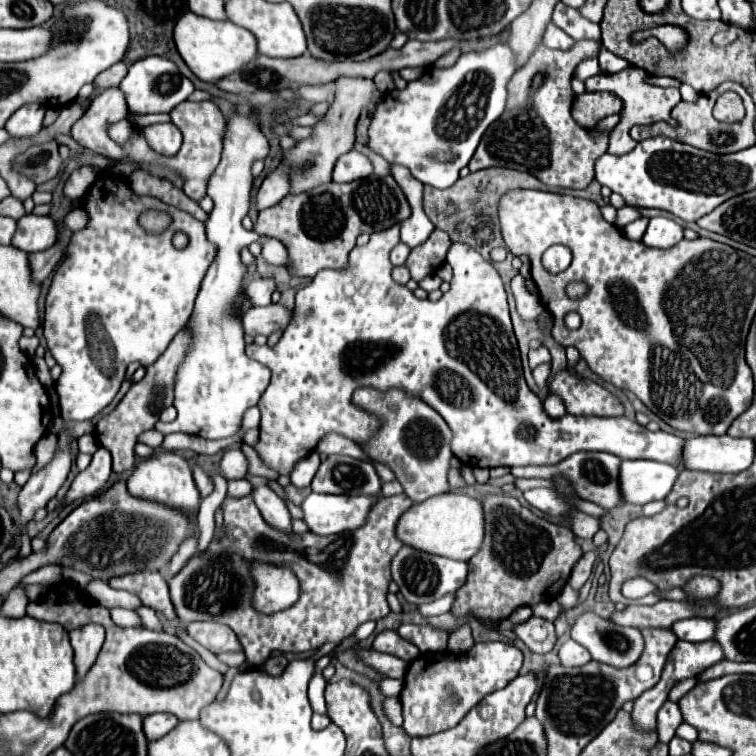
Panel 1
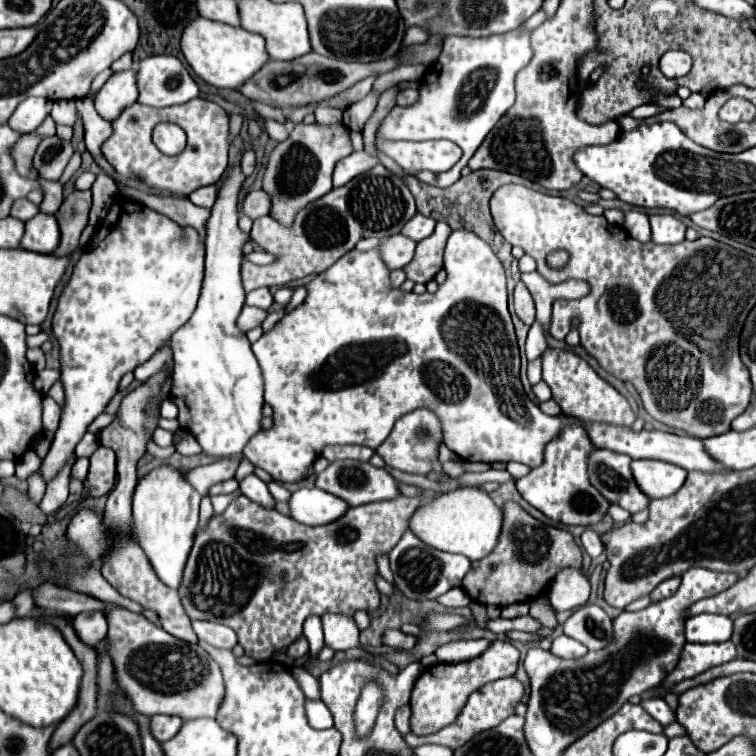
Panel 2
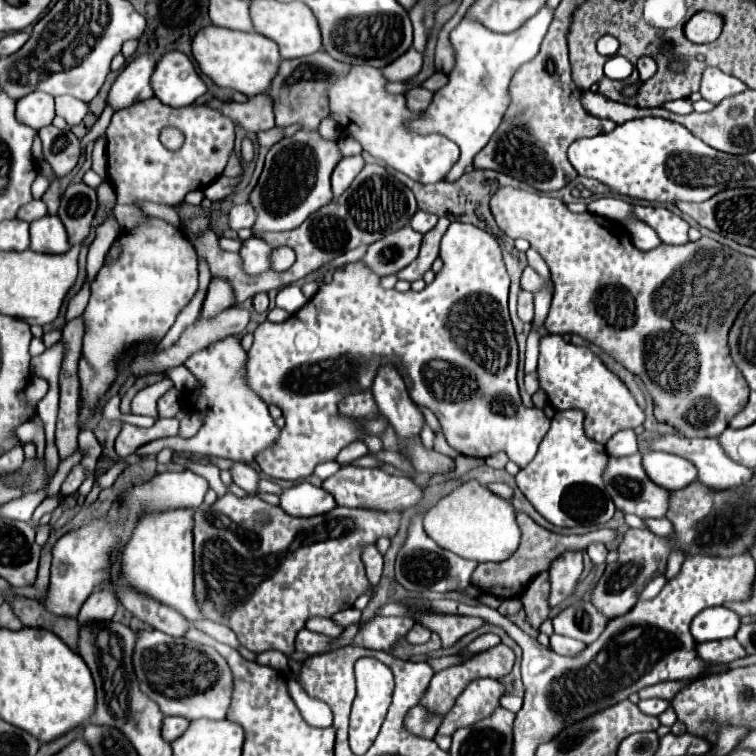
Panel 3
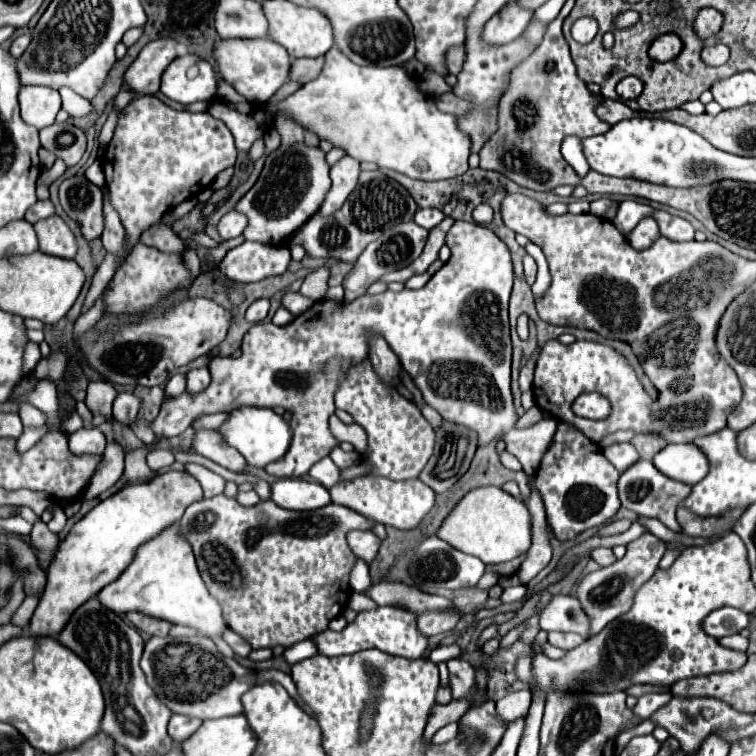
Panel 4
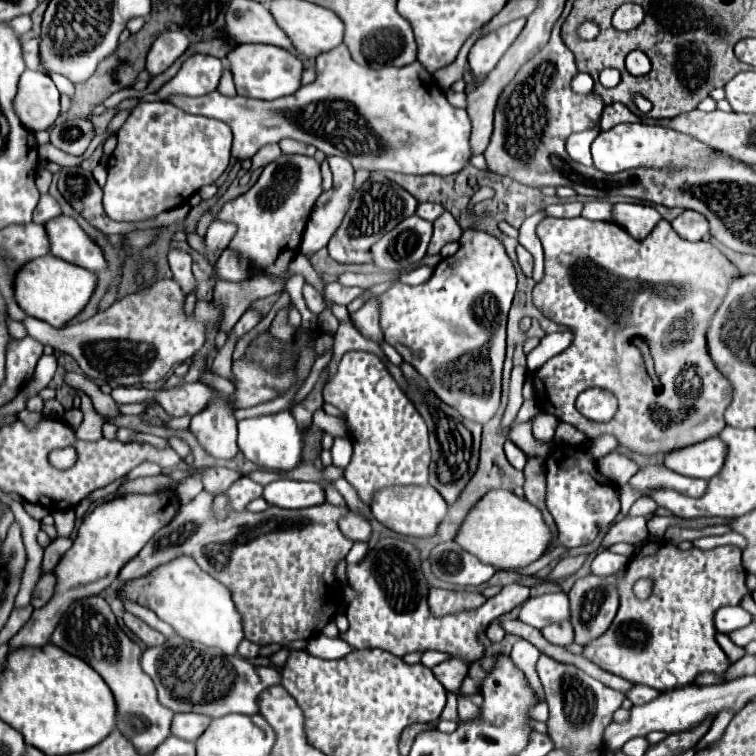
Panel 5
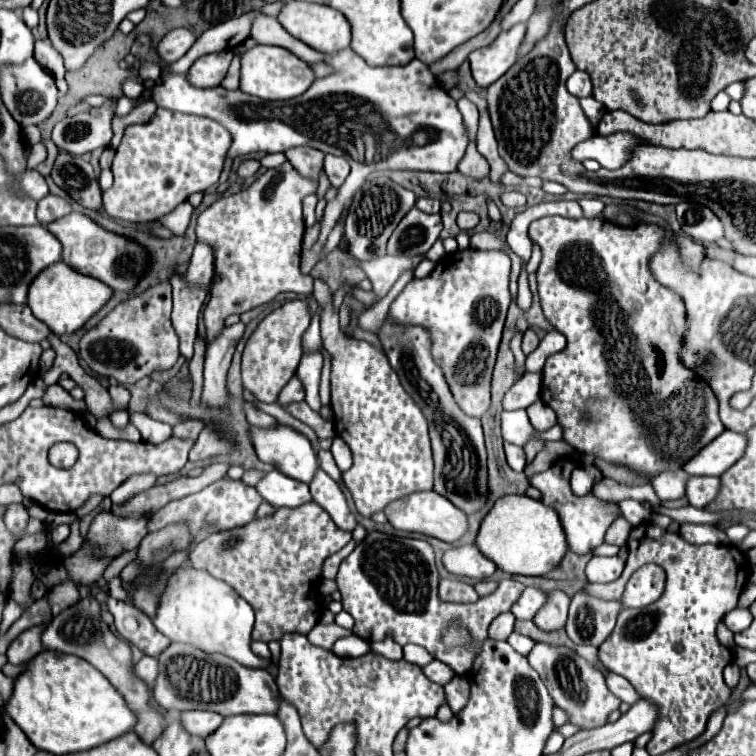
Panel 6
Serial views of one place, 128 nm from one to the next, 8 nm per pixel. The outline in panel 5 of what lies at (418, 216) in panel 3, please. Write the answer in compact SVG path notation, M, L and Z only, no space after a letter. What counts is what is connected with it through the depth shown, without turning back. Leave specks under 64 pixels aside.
M424 202L424 204L418 204L418 210L416 210L416 216L428 220L428 222L434 222L438 216L442 216L444 208L440 204L430 204L430 202Z

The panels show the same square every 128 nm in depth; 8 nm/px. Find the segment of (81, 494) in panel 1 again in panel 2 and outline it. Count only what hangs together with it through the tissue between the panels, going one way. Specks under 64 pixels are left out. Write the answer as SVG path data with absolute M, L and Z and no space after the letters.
M98 448L90 456L90 470L84 480L84 490L90 498L100 498L108 494L116 480L116 464L114 464L114 452L108 448Z

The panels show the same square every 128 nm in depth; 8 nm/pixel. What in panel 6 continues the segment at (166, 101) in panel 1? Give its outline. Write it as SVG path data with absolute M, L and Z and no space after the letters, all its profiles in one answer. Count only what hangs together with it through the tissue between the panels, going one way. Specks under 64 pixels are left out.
M224 50L218 54L206 54L202 58L198 58L192 68L186 72L188 82L196 88L214 88L220 86L220 82L224 80L230 60L232 60L232 52Z

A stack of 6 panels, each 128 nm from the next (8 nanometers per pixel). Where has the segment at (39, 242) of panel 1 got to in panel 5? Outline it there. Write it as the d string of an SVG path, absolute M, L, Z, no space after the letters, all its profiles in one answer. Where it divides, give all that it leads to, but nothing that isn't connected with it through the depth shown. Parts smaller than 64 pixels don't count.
M56 216L44 228L50 240L50 254L54 254L56 258L62 258L92 272L106 268L102 250L88 238L88 234L84 234L74 218Z

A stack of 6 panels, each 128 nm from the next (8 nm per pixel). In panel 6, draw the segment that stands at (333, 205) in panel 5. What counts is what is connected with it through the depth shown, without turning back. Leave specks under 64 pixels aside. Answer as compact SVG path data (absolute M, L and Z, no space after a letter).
M326 154L324 158L324 170L328 174L328 180L332 186L342 186L346 176L350 174L350 164L340 158L340 156L332 156L332 154Z

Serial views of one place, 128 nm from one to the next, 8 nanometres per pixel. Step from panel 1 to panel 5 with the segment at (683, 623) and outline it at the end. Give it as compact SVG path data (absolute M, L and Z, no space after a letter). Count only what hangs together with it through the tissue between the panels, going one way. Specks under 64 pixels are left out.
M724 606L714 616L716 630L722 632L722 634L730 634L730 632L734 632L738 628L748 626L750 622L752 622L752 618L742 606Z

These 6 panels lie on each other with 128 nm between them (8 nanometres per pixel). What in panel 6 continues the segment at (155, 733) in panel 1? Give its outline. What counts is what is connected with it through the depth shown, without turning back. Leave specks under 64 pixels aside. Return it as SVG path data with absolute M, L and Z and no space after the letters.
M192 710L180 714L180 722L184 724L184 728L188 728L188 732L192 732L194 736L204 736L204 738L212 734L222 724L222 720L224 718L220 714L208 710Z

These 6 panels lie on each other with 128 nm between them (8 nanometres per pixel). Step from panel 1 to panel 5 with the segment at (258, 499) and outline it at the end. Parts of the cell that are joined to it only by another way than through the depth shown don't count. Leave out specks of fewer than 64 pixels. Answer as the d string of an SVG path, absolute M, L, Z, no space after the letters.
M222 402L210 404L204 412L194 416L190 432L212 458L230 460L238 454L236 420L232 410Z

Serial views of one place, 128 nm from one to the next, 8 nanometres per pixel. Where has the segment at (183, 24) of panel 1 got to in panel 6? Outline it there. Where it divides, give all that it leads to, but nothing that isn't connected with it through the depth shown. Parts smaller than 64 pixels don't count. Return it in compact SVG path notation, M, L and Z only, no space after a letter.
M254 46L240 56L240 64L240 90L262 100L290 100L304 94L314 82L310 66L280 46Z

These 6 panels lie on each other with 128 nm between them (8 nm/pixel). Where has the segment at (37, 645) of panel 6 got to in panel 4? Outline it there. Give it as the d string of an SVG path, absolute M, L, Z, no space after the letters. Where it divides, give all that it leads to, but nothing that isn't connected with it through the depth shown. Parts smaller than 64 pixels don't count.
M170 470L166 474L156 474L150 482L126 486L94 506L82 520L72 526L68 536L60 542L56 556L48 568L48 584L28 624L30 634L60 634L68 622L68 616L72 616L80 604L88 602L126 570L140 544L158 536L170 524L178 522L184 510L200 498L202 488L194 476L188 472Z

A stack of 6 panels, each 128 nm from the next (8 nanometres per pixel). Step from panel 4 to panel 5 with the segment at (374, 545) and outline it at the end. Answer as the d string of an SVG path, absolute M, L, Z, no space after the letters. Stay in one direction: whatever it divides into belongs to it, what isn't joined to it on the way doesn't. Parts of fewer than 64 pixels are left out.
M350 512L348 516L344 516L340 520L340 530L352 542L368 542L370 536L372 536L370 522L366 522L362 516L358 516L354 512Z

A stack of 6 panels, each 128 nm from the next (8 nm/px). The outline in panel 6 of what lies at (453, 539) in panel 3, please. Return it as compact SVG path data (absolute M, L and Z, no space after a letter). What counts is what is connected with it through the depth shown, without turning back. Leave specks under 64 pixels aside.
M518 494L502 496L494 502L492 510L484 516L480 524L476 546L500 570L522 576L542 576L550 572L558 566L568 550L558 514L552 508L544 506L540 500Z

